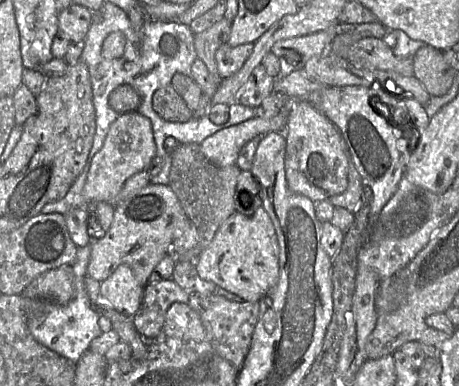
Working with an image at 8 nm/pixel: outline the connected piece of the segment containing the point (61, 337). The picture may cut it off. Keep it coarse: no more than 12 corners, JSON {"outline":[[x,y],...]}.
{"outline":[[78,248],[72,299],[24,297],[33,338],[73,363],[102,334]]}

